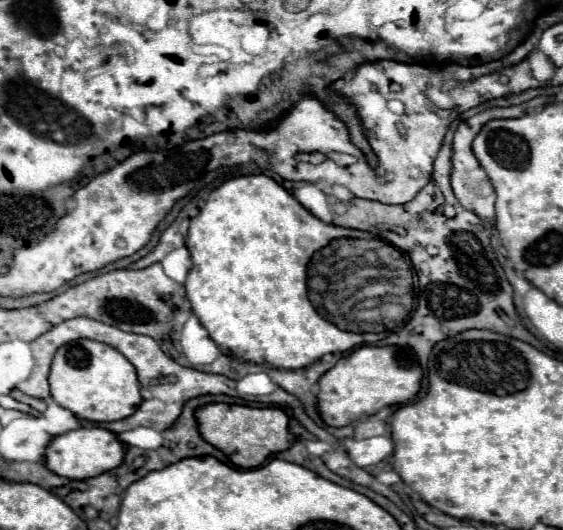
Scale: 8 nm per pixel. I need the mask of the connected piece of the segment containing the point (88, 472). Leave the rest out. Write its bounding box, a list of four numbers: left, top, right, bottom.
[44,426,124,480]

